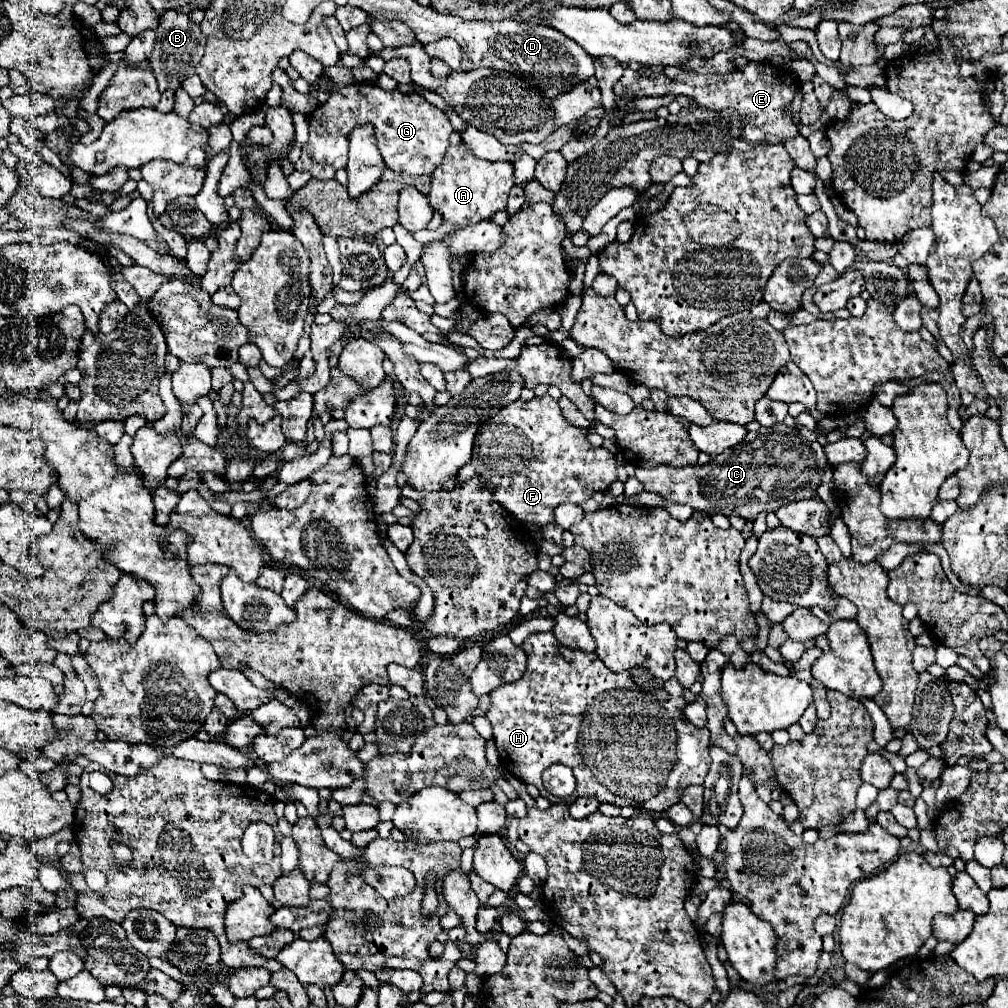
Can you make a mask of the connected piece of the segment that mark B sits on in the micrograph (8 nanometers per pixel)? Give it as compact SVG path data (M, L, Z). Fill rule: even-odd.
M168 10L160 16L160 24L156 28L156 46L150 56L150 68L156 74L160 92L180 88L182 80L194 74L196 64L204 56L204 42L206 42L206 38L200 32L200 26L196 22L192 22L188 14Z

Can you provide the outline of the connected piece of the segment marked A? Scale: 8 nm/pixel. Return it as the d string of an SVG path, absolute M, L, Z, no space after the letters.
M460 142L458 146L448 146L442 166L434 170L428 200L434 210L440 210L444 214L446 222L454 222L458 228L464 228L490 218L498 210L504 210L508 192L514 184L516 180L512 162L480 160L464 142Z

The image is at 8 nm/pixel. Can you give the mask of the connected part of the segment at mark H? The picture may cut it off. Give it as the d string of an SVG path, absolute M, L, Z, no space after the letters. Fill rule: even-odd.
M552 632L532 634L524 640L522 650L528 656L524 676L514 684L492 690L490 710L486 712L500 752L500 764L506 772L524 784L534 784L540 790L540 796L548 798L552 804L572 804L576 798L596 796L600 802L634 806L640 812L664 812L668 806L680 802L680 794L686 786L704 784L710 768L710 732L692 726L684 718L682 708L686 702L682 696L670 696L664 688L640 688L628 672L616 674L608 670L596 654L562 646ZM550 764L566 764L572 768L576 790L570 796L558 798L544 788L542 772Z

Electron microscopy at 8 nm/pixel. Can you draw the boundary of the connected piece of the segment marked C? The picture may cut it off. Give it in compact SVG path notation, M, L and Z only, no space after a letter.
M776 424L774 428L760 428L760 432L748 432L740 446L732 450L724 450L706 466L686 466L686 468L672 468L672 466L656 466L656 468L636 468L636 478L644 484L646 492L656 492L670 502L688 504L698 512L706 514L738 514L742 518L756 518L760 512L774 512L782 504L796 502L802 498L812 498L820 484L820 478L826 468L824 450L818 442L810 442L800 436L796 428L786 424Z

